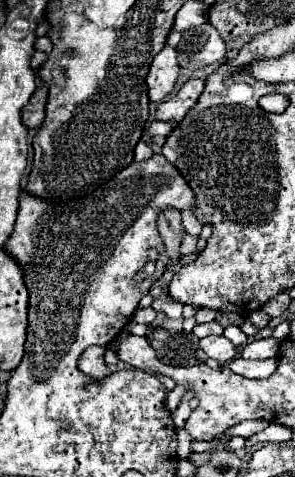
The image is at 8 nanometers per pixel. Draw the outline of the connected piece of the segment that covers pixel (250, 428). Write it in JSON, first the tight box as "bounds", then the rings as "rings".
{"bounds":[216,420,270,438],"rings":[[[246,420],[246,422],[240,422],[240,424],[228,428],[226,432],[222,432],[222,434],[216,436],[216,438],[222,438],[222,436],[230,436],[230,438],[232,438],[232,436],[242,436],[242,438],[248,438],[248,436],[252,436],[252,434],[262,432],[268,424],[270,424],[270,422],[266,422],[266,420]]]}

